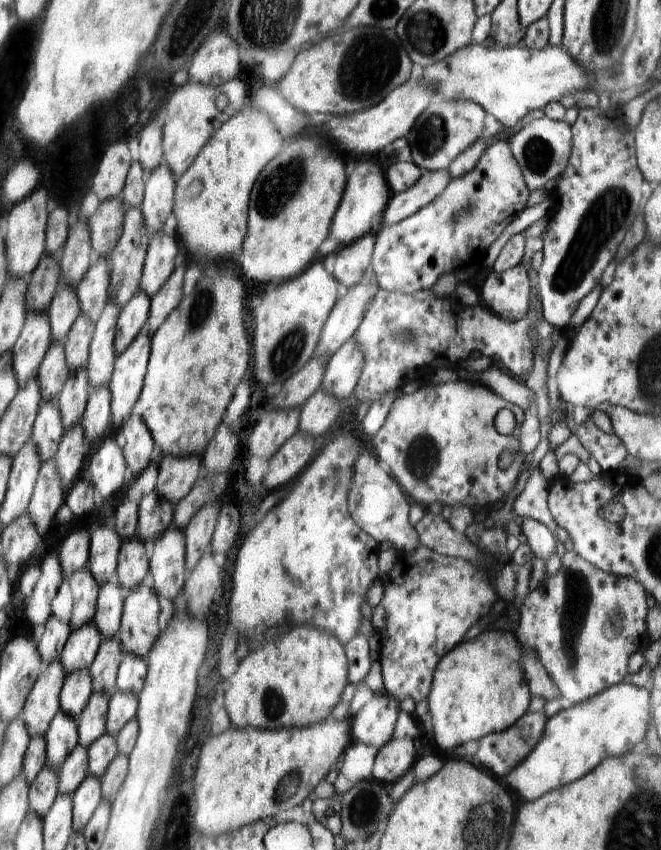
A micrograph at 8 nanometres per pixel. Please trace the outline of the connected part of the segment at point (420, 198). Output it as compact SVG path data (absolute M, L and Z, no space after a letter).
M426 170L424 178L420 179L414 187L393 195L391 202L387 204L387 211L381 218L381 226L394 226L416 214L421 208L427 207L438 198L450 181L447 170L430 172Z

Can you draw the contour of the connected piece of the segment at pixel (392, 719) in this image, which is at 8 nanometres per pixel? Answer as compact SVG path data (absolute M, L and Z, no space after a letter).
M390 694L375 696L353 717L351 736L353 744L374 746L379 751L392 740L400 712L400 703Z

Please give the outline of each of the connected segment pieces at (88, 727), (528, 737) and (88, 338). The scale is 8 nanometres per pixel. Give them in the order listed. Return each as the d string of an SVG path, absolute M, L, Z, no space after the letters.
M94 691L88 708L80 719L80 744L90 748L107 733L110 704L113 696Z
M528 712L527 715L522 715L520 720L517 720L512 726L510 726L510 728L507 728L506 731L492 733L490 736L483 736L482 739L479 739L478 752L476 752L476 758L478 758L478 760L470 761L476 761L479 766L484 767L490 772L494 772L496 776L504 776L504 778L506 778L506 774L514 771L515 768L531 754L534 748L542 742L543 732L546 730L546 724L547 719L543 712Z
M84 313L74 324L68 342L65 344L71 372L80 372L82 368L89 368L96 325L96 321Z

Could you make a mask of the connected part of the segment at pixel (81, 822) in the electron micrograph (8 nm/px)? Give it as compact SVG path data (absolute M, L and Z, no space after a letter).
M89 774L80 790L74 794L75 806L75 826L76 832L85 832L88 824L96 814L100 804L104 802L103 797L103 780L98 776Z

